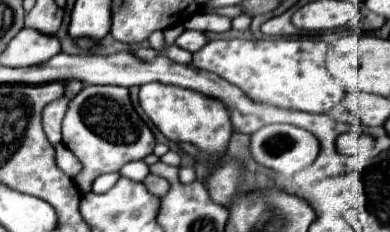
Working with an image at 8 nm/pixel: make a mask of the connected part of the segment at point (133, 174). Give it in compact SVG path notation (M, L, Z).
M135 161L135 163L127 163L119 173L131 181L143 181L149 175L149 167L145 165L145 161Z

